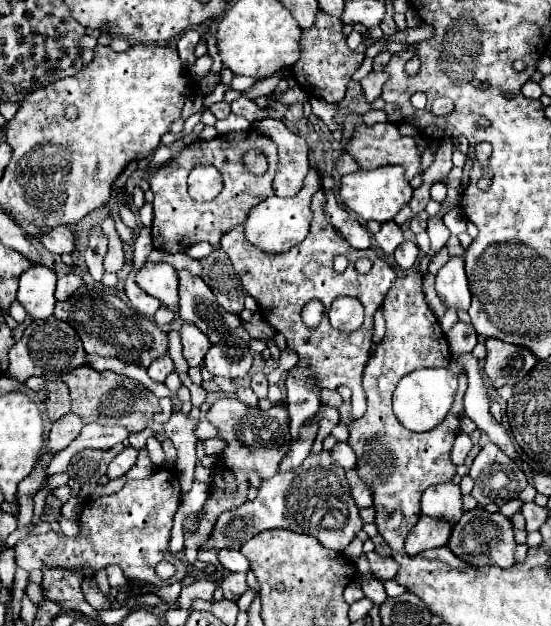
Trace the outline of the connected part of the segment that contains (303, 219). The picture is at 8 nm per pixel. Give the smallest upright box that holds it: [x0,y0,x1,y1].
[244,166,322,252]

